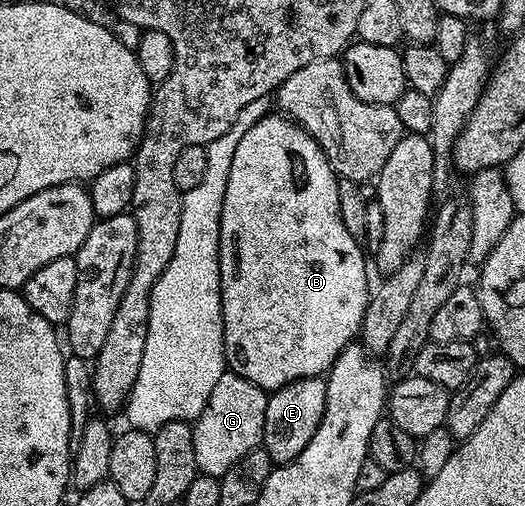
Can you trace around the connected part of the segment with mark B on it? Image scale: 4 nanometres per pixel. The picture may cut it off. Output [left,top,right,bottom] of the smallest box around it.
[219,113,371,393]

